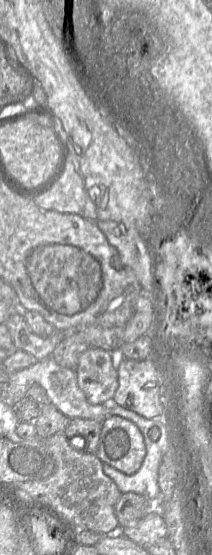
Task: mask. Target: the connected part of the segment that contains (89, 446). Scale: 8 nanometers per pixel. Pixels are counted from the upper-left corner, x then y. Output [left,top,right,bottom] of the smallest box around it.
[64,418,102,454]

